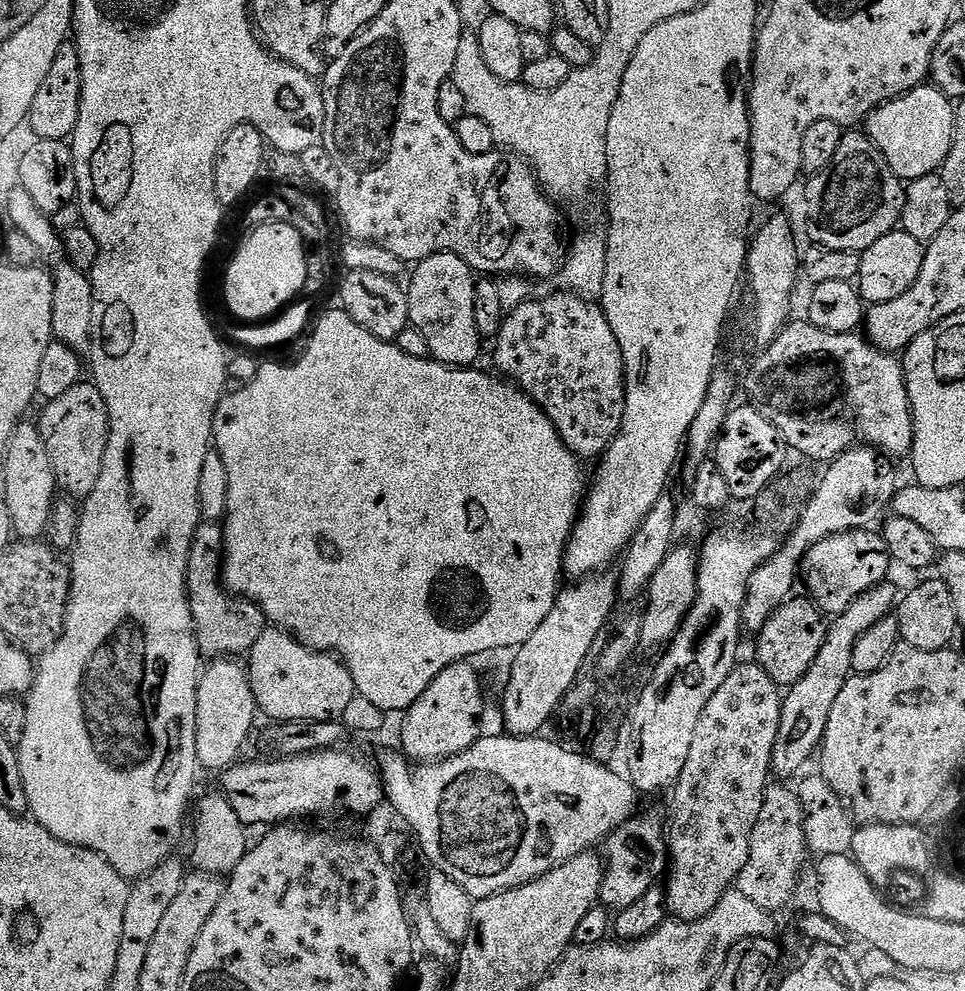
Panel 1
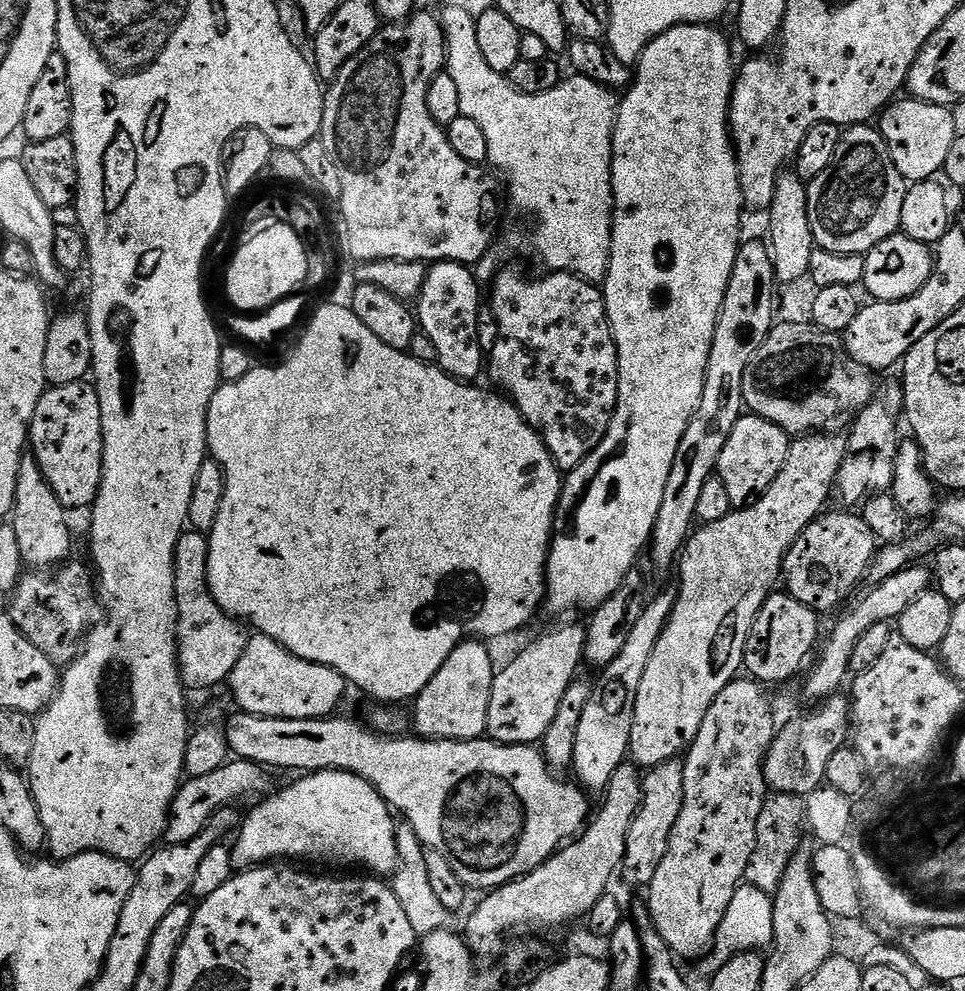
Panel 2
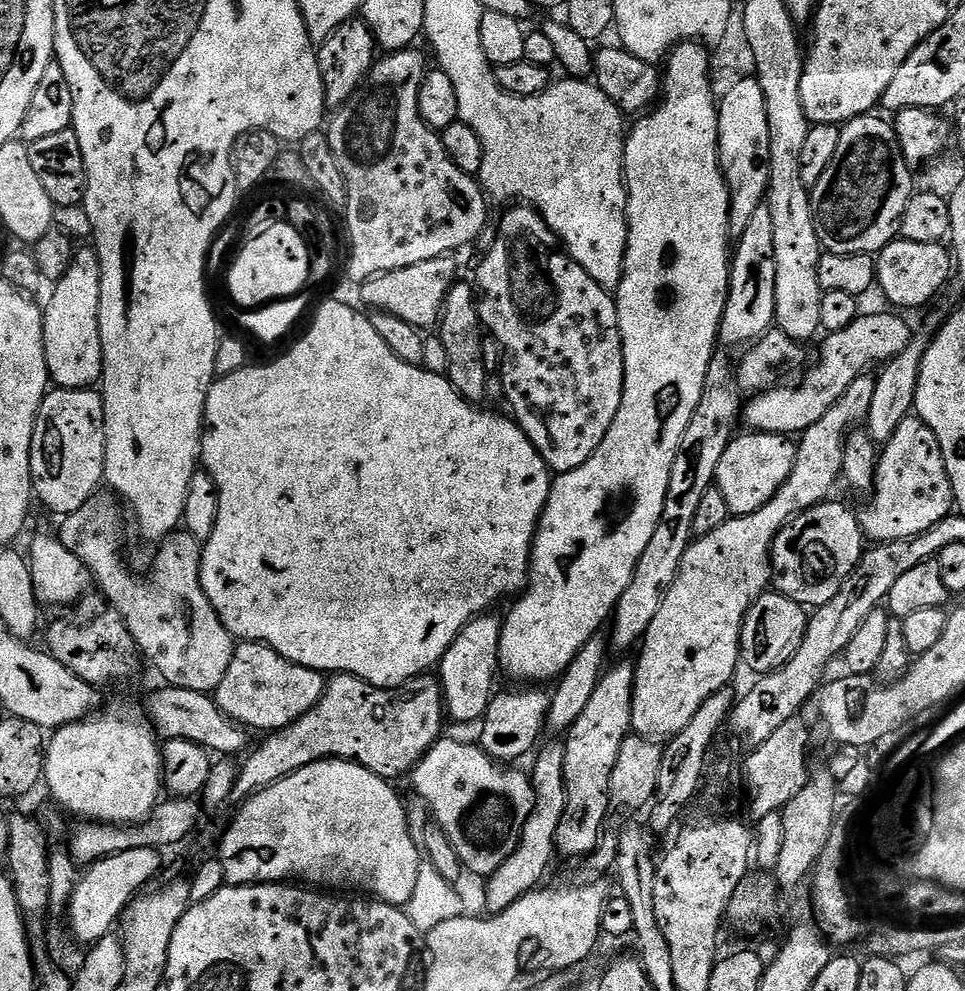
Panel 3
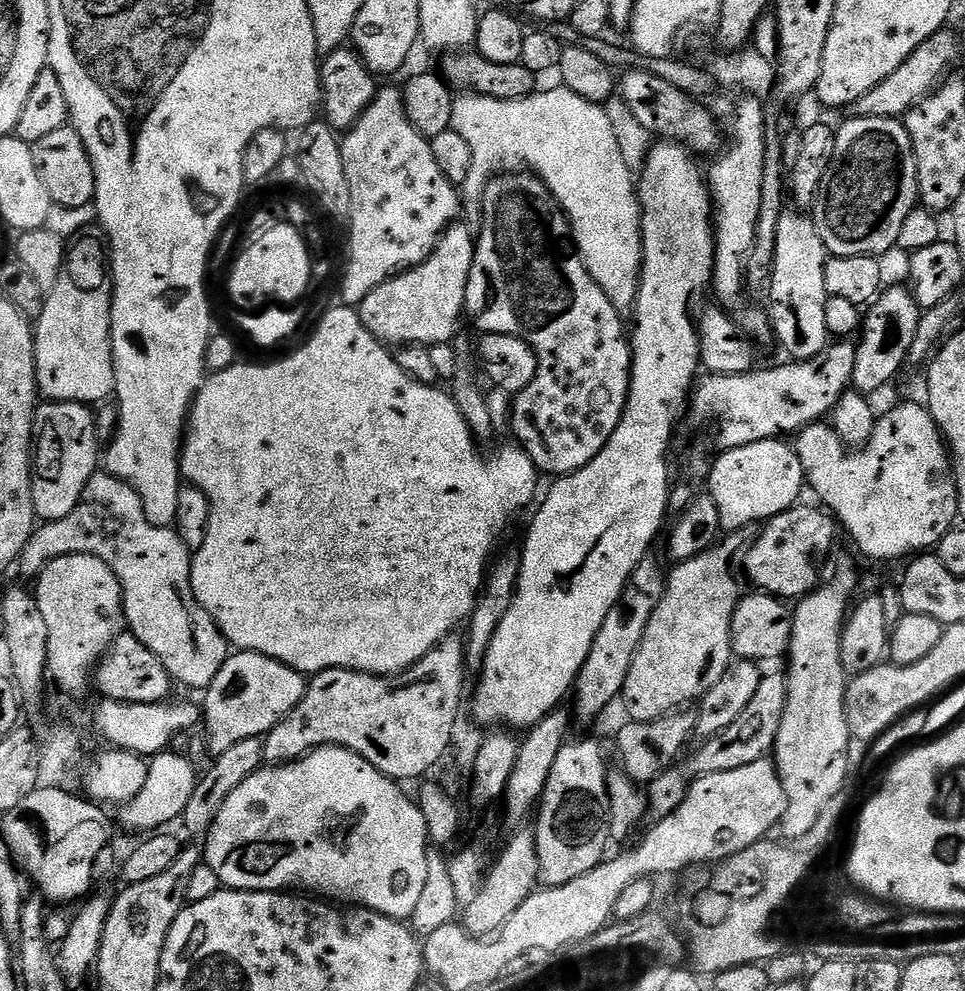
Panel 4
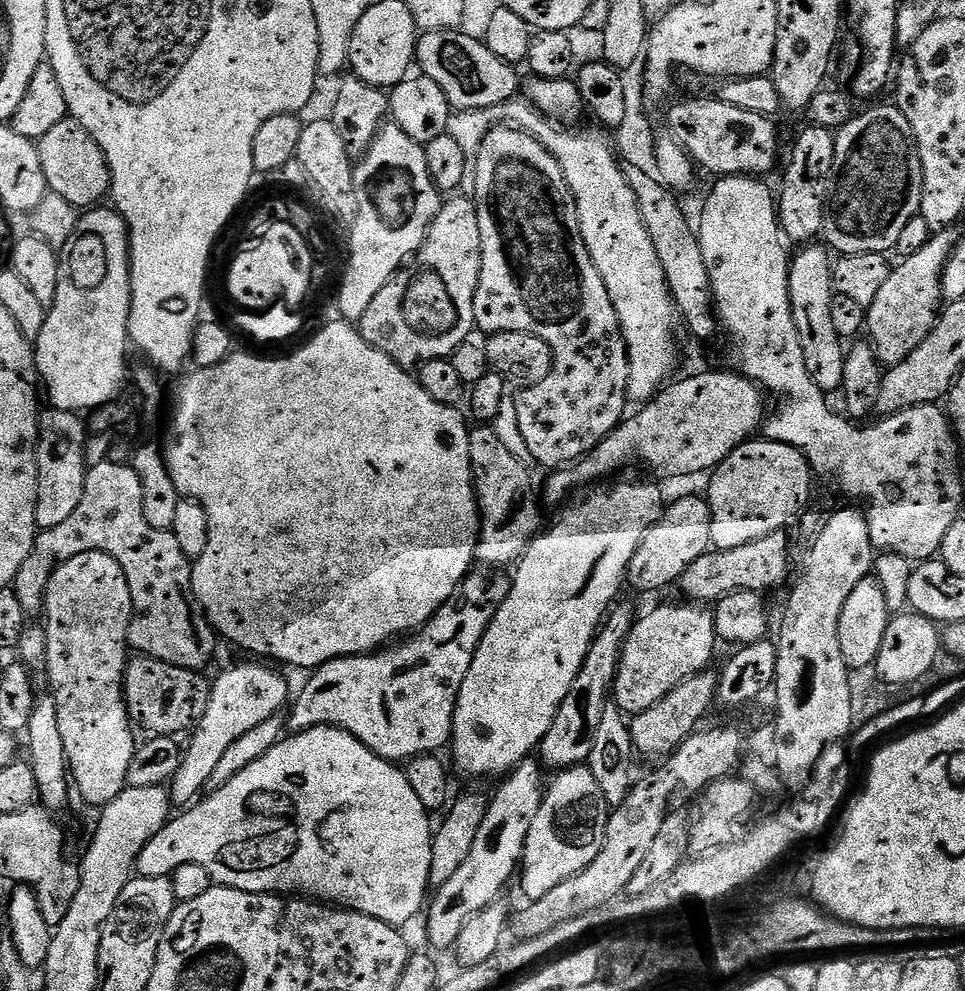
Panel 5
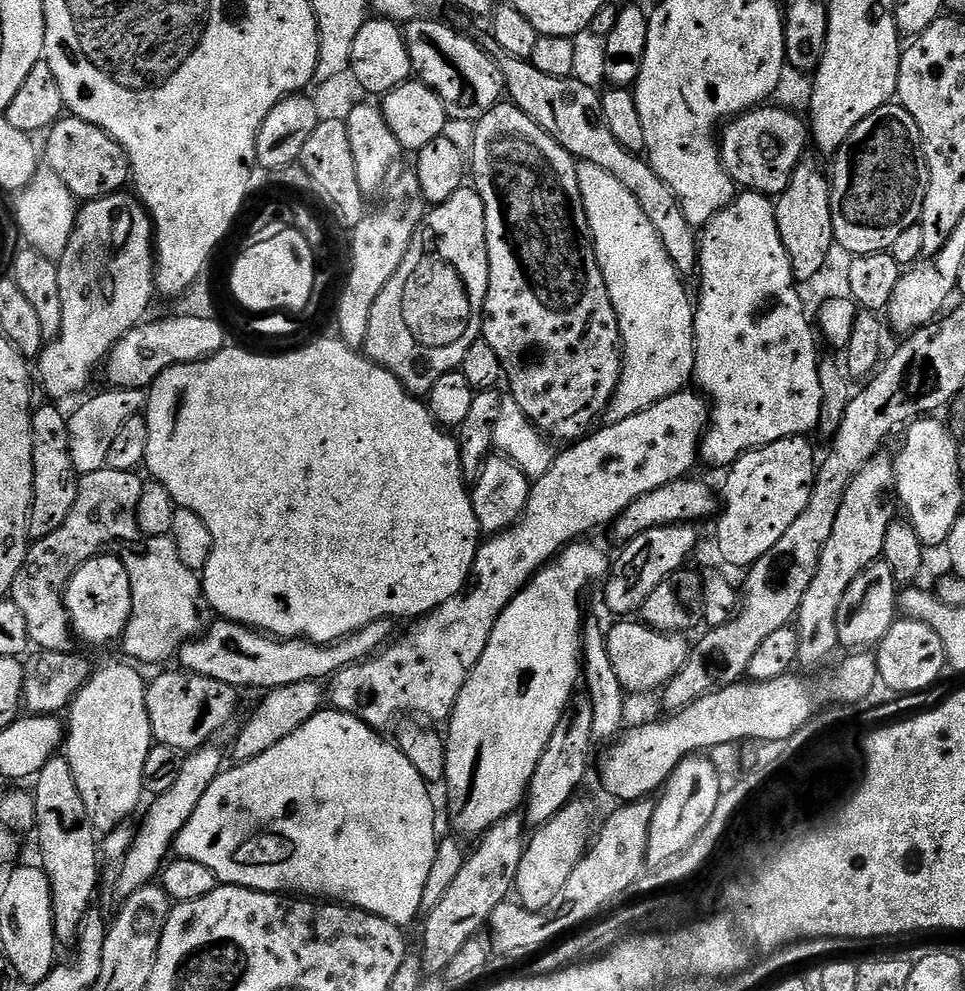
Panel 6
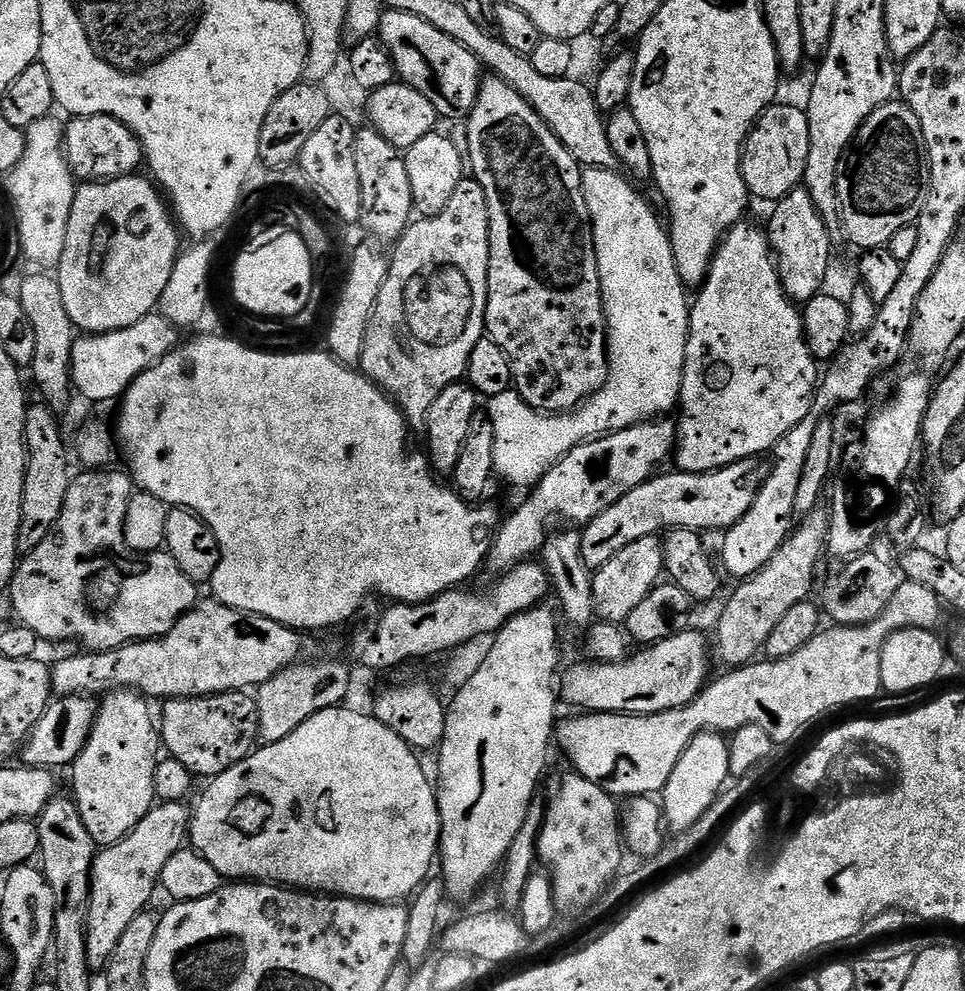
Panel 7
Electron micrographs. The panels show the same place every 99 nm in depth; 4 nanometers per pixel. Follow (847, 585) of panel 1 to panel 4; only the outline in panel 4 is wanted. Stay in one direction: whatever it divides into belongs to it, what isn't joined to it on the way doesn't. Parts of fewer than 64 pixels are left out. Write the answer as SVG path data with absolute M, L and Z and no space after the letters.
M797 506L778 514L759 529L760 537L743 549L744 572L753 589L792 602L820 587L824 563L836 544L838 524L823 507L815 507Z

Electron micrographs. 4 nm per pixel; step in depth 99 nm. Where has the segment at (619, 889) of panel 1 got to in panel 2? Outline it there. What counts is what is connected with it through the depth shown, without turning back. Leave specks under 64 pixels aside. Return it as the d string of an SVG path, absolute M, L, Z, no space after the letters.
M679 759L667 760L643 773L644 797L634 822L630 822L630 834L626 834L626 854L622 865L622 877L628 884L643 889L654 878L662 858L666 858L666 846L670 846L670 834L678 814L682 814L684 793L684 765Z

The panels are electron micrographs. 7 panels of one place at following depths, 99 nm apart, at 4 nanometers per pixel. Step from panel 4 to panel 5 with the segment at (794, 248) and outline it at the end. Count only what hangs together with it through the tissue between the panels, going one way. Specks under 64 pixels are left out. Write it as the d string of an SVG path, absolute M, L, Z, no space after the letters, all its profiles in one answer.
M804 246L799 249L800 252L791 257L788 265L788 290L790 292L790 310L794 320L794 330L798 338L798 346L804 355L806 370L810 370L810 378L824 389L825 393L832 394L832 391L843 389L844 386L844 357L845 349L842 347L840 335L834 330L834 322L830 322L830 306L832 305L832 265L833 261L828 260L829 253L823 247L812 248L816 246Z

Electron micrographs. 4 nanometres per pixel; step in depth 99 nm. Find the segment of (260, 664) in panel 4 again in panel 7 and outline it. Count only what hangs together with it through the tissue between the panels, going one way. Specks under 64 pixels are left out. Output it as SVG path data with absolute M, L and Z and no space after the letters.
M178 800L160 802L149 810L146 818L138 822L138 826L134 826L134 830L130 830L130 834L126 834L126 838L122 838L122 842L109 844L97 851L96 860L92 864L92 889L88 894L89 969L103 969L107 965L108 959L114 954L114 946L118 946L118 938L122 938L126 926L130 926L136 915L151 905L148 903L151 902L156 888L158 892L162 870L166 862L170 862L170 858L174 858L174 854L185 847L190 836L191 823L192 812L187 803Z

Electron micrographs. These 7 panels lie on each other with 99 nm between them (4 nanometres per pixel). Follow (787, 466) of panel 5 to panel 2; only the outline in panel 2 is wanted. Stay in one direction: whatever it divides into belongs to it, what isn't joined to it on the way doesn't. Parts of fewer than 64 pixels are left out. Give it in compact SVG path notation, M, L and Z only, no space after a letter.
M741 415L734 430L730 430L730 438L726 438L726 446L722 446L715 470L730 494L733 509L745 507L763 496L774 478L778 478L782 466L786 466L789 443L789 433L783 432L774 422L761 416Z

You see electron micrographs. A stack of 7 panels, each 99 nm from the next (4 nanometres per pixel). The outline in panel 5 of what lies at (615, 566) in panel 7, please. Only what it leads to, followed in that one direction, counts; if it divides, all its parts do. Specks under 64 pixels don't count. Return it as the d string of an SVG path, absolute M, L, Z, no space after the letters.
M703 495L684 496L673 504L671 501L659 520L648 527L628 567L627 583L640 592L656 592L667 584L675 585L680 575L712 548L711 521L712 511Z

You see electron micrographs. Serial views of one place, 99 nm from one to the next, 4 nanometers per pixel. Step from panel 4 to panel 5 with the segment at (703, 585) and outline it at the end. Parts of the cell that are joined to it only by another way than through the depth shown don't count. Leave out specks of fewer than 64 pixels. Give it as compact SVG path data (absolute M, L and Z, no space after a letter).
M696 602L664 604L649 616L641 615L624 643L620 669L614 685L614 703L621 712L635 714L650 710L674 686L696 672L705 671L716 652L716 617Z

